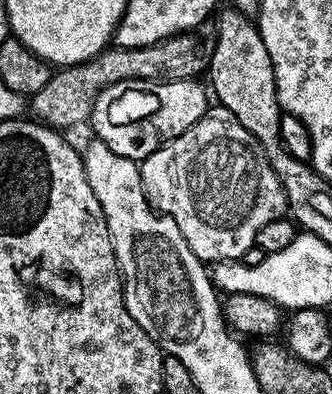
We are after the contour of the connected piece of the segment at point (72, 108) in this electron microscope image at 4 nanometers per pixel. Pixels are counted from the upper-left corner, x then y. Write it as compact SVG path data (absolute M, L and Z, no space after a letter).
M209 20L203 26L187 30L185 34L175 34L158 44L142 48L126 48L113 45L100 54L94 55L77 66L57 69L46 80L45 86L37 94L31 95L30 114L42 126L57 132L68 132L71 126L80 126L89 121L98 96L110 84L122 80L146 80L147 82L187 82L207 75L210 60L214 60L216 24Z

